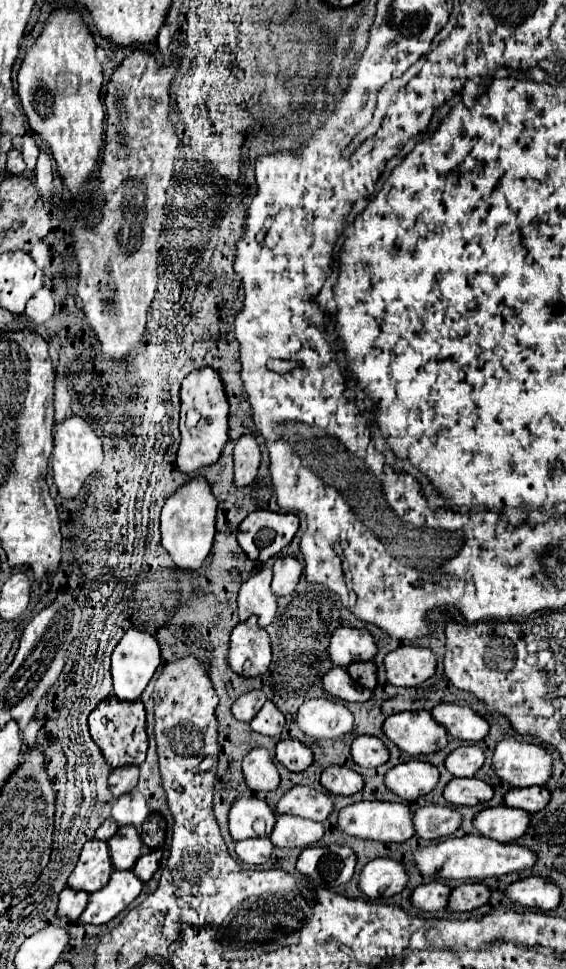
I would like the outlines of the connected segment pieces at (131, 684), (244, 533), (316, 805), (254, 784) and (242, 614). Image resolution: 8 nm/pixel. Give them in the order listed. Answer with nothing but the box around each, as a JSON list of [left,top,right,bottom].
[[111,630,161,700],[237,510,299,562],[277,786,333,822],[243,748,279,792],[237,566,277,626]]

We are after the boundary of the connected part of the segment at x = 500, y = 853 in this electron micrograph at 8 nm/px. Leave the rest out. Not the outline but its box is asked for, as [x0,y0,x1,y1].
[415,836,537,882]

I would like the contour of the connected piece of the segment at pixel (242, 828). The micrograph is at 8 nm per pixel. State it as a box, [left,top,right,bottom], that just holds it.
[229,798,277,840]

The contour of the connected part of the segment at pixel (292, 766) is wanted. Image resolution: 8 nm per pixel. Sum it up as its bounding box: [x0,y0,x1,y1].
[277,740,313,772]

